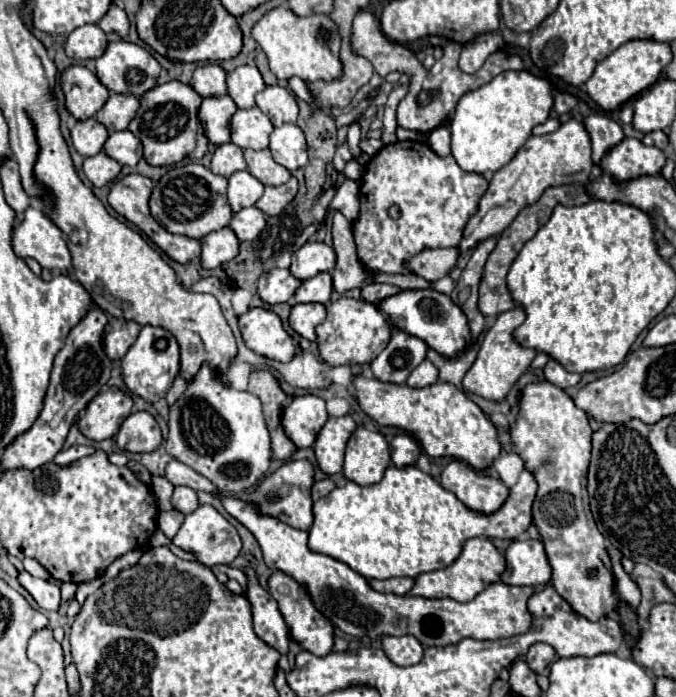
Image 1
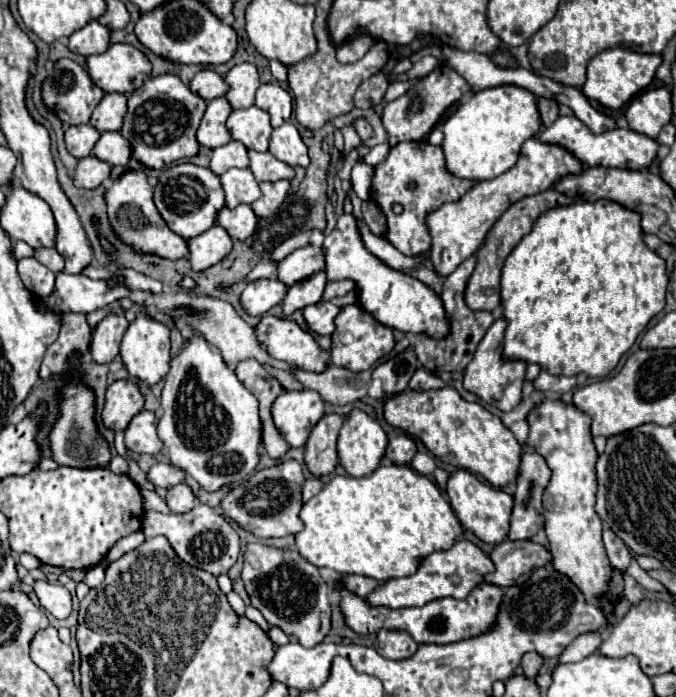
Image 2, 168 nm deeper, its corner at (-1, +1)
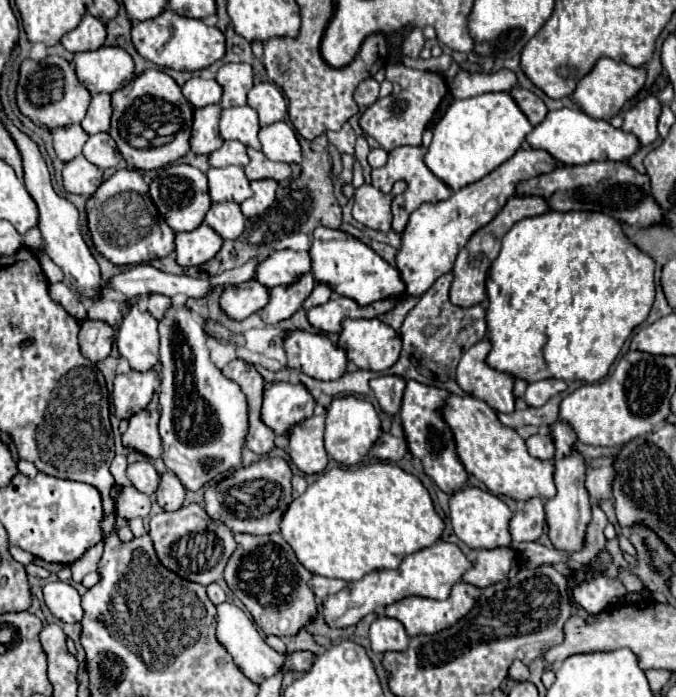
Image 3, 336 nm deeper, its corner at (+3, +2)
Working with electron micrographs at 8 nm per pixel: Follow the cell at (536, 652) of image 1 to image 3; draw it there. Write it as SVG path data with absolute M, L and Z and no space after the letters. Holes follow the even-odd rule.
M514 661L508 669L508 679L514 679L514 681L528 681L530 673L528 673L528 667L522 663L522 661Z

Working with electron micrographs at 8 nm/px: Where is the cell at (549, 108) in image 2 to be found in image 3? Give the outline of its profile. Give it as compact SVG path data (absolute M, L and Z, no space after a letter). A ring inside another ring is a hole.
M510 89L508 91L508 95L516 101L516 105L520 107L520 111L526 115L526 119L532 123L532 125L538 125L544 117L546 117L546 113L548 113L548 109L546 109L546 105L544 105L544 101L540 99L540 97L536 97L534 93L530 93L530 91L526 91L526 89Z

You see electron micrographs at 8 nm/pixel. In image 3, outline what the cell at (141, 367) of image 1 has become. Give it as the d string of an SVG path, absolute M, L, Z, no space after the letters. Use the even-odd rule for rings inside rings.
M132 305L116 333L116 347L136 371L148 371L158 363L158 321Z

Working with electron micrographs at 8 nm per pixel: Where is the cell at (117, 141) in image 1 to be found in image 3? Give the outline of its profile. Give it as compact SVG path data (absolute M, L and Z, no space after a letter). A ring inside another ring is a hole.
M108 133L90 135L82 153L90 163L94 163L100 169L116 167L120 159L116 153L116 143L112 141L112 137L108 137Z

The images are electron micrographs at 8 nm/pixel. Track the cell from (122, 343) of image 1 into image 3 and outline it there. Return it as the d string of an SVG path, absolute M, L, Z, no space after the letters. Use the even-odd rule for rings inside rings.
M86 321L80 329L80 349L92 363L104 361L112 351L114 329L104 321Z

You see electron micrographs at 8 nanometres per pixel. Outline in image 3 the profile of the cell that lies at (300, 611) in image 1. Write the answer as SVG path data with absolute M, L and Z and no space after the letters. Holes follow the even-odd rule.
M280 533L270 535L234 535L236 551L228 559L224 569L224 579L230 591L244 603L252 613L256 625L266 635L296 635L314 615L316 615L316 597L308 589L312 573L308 573L292 553L292 547L284 541Z

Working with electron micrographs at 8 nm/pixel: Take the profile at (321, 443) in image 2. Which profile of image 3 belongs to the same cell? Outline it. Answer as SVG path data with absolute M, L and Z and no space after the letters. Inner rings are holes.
M316 413L292 425L284 437L288 441L284 451L302 473L314 475L324 471L328 463L324 449L324 413Z

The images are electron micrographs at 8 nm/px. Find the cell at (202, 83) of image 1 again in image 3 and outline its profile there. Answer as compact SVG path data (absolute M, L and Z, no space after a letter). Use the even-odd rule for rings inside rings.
M202 77L188 79L182 87L182 93L194 109L220 103L220 97L222 97L220 85L214 79L202 79Z

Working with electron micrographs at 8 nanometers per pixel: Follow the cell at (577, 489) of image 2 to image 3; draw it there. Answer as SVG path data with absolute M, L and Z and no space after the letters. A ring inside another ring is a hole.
M556 421L552 425L550 435L556 441L556 473L554 473L554 483L556 483L556 497L548 499L544 503L546 507L546 523L548 523L548 535L550 541L554 543L556 549L562 551L578 551L584 547L584 535L586 527L590 523L592 511L590 511L590 497L588 491L584 489L584 459L580 453L572 449L572 443L576 437L572 437L572 429L564 425L564 421Z

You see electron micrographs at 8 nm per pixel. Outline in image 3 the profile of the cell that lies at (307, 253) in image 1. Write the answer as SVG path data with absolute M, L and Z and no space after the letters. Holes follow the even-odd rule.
M274 251L256 267L256 281L266 289L278 285L290 285L296 277L310 271L310 257L304 251Z

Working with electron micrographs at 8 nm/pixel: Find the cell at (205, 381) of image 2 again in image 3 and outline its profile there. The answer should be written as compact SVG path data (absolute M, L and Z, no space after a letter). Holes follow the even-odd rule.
M170 305L164 317L158 321L160 335L160 435L164 443L162 461L172 471L188 491L198 491L204 483L220 473L236 469L242 465L244 433L248 429L248 405L242 389L226 379L222 371L210 361L210 351L206 347L206 333L202 323L186 307Z

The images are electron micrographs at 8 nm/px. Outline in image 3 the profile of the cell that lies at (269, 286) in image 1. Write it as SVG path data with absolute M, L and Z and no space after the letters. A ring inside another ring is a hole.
M248 281L244 285L230 285L220 295L220 309L234 321L244 321L252 313L260 311L268 303L268 289L258 281Z

